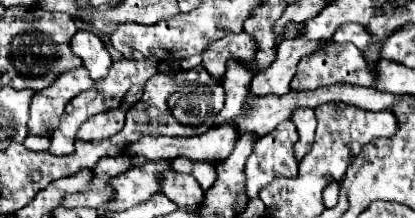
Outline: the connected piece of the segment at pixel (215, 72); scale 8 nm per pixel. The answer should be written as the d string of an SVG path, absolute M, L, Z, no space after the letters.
M247 32L227 34L221 40L215 40L213 44L209 44L209 48L201 54L203 58L201 66L209 72L211 78L221 82L227 72L227 62L231 58L235 58L253 74L257 74L259 66L255 62L255 54L257 54L257 42Z

